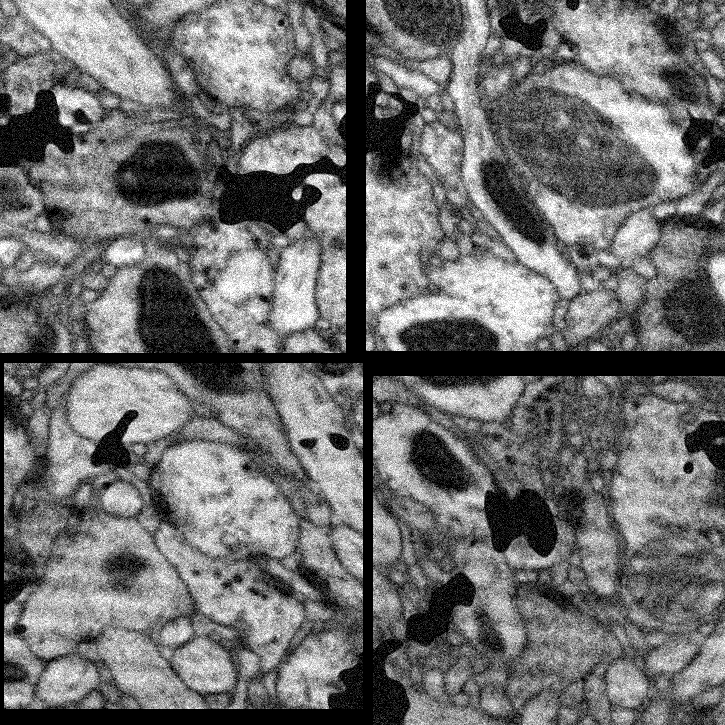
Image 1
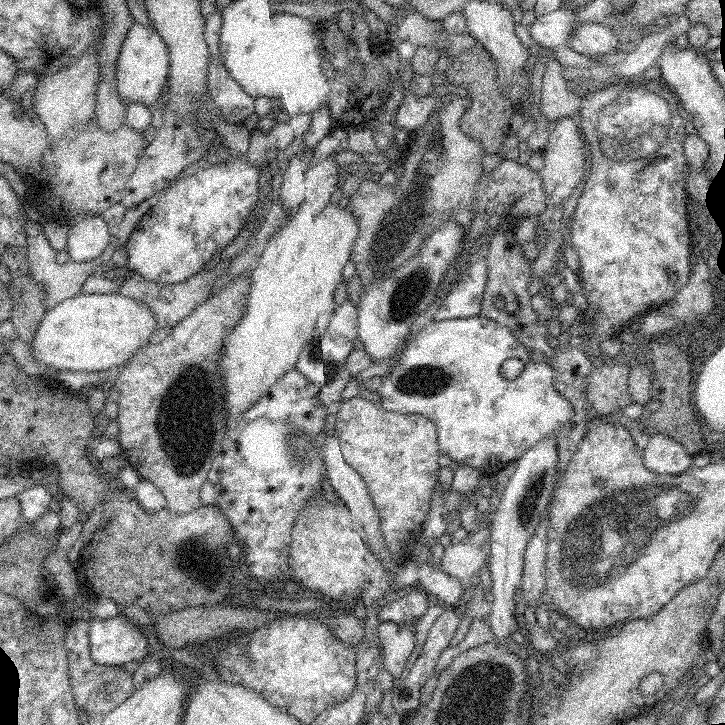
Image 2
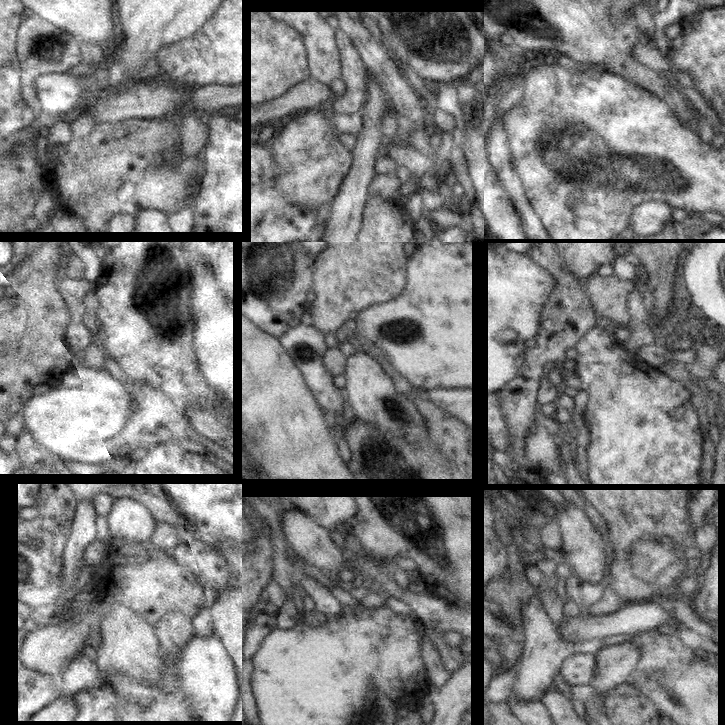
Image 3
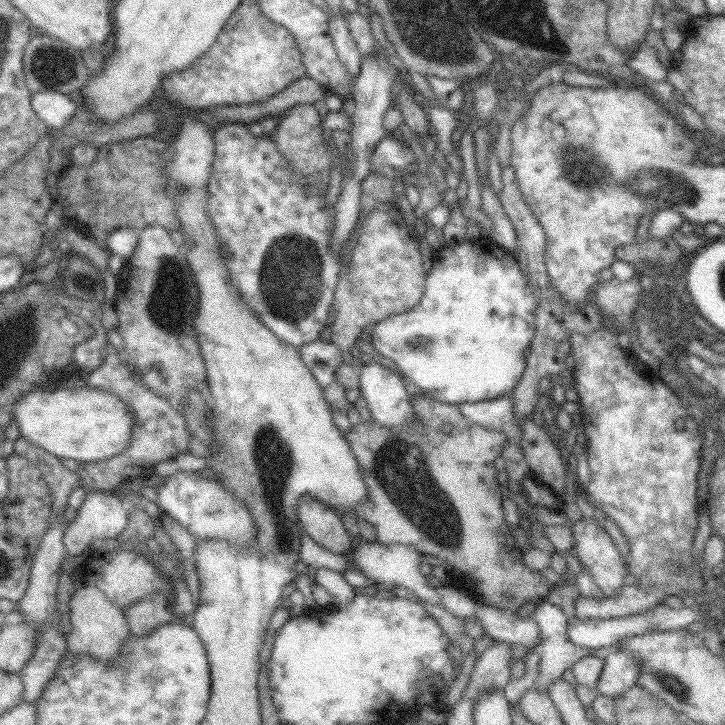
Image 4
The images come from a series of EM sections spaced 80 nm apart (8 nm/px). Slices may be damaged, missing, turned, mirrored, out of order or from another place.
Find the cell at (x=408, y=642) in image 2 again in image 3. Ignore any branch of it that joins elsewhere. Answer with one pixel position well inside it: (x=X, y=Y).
(x=353, y=73)

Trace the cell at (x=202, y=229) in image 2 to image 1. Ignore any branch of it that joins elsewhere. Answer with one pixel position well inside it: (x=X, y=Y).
(x=211, y=493)

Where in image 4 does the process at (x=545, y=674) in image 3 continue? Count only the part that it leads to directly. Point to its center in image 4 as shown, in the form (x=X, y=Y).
(x=557, y=654)

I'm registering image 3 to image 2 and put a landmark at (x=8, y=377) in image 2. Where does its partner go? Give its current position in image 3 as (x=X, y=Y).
(x=8, y=392)

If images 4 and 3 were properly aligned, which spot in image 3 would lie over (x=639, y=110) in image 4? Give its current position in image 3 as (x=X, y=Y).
(x=633, y=98)

